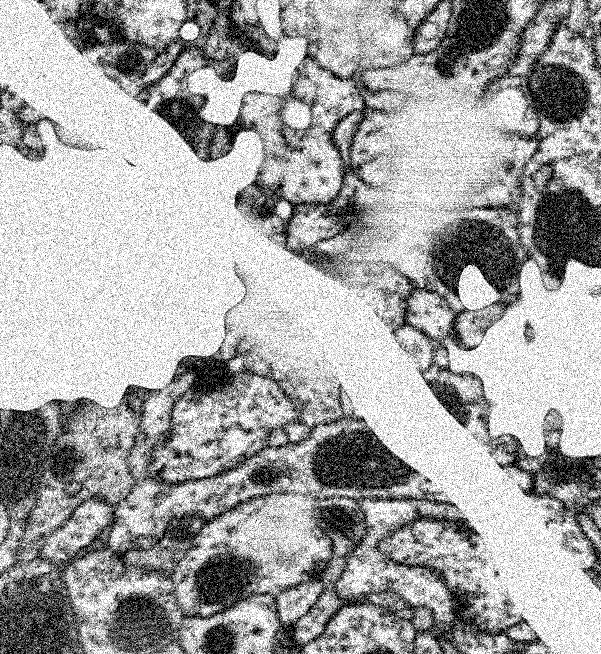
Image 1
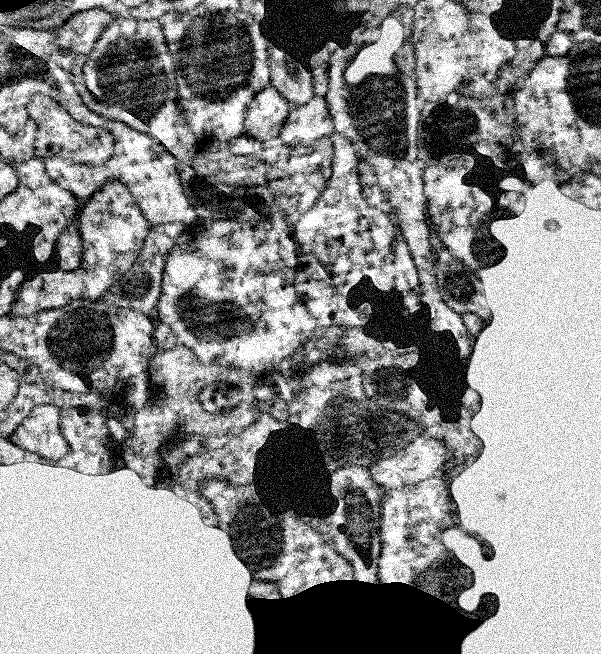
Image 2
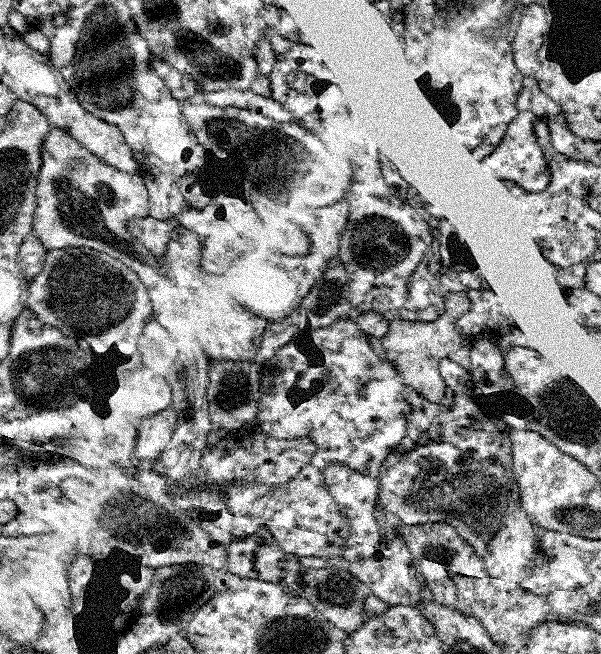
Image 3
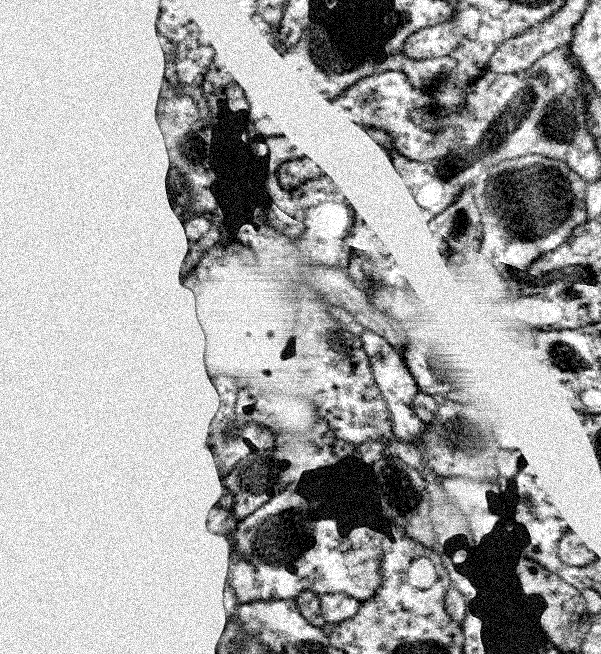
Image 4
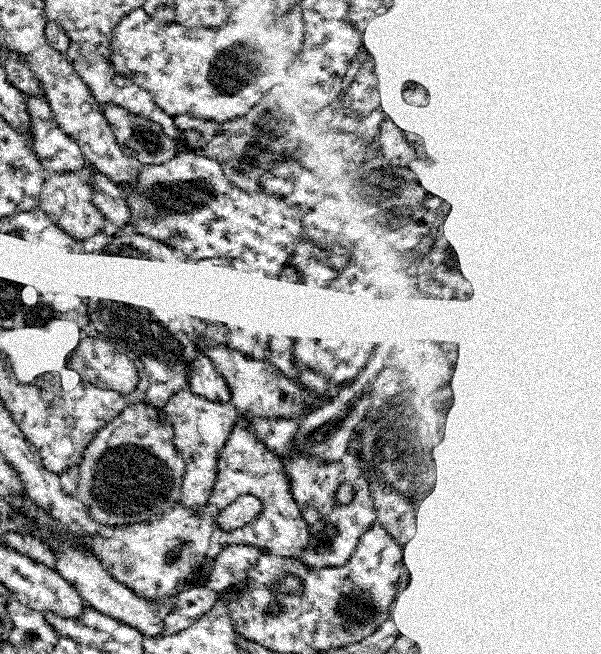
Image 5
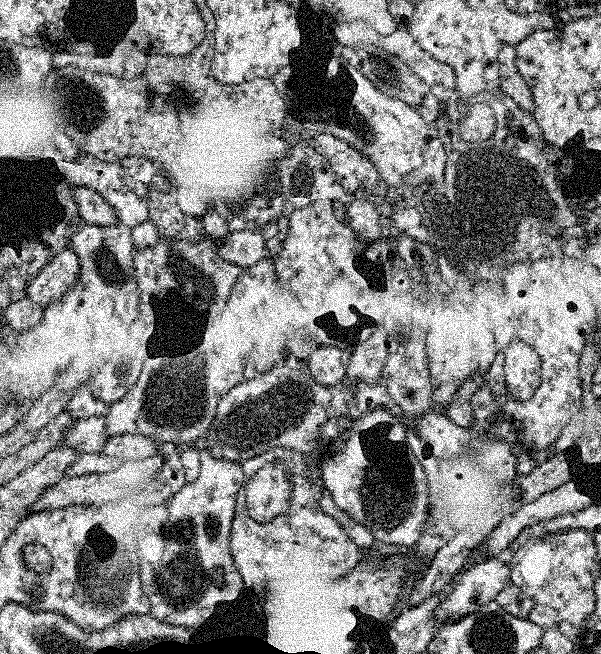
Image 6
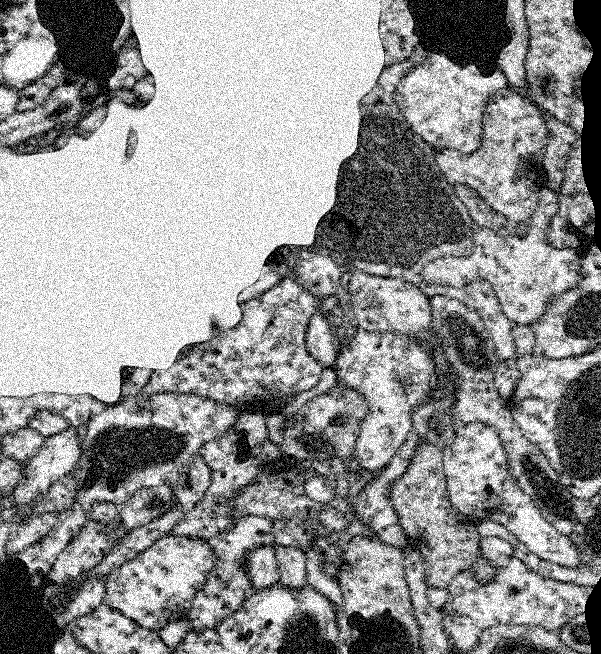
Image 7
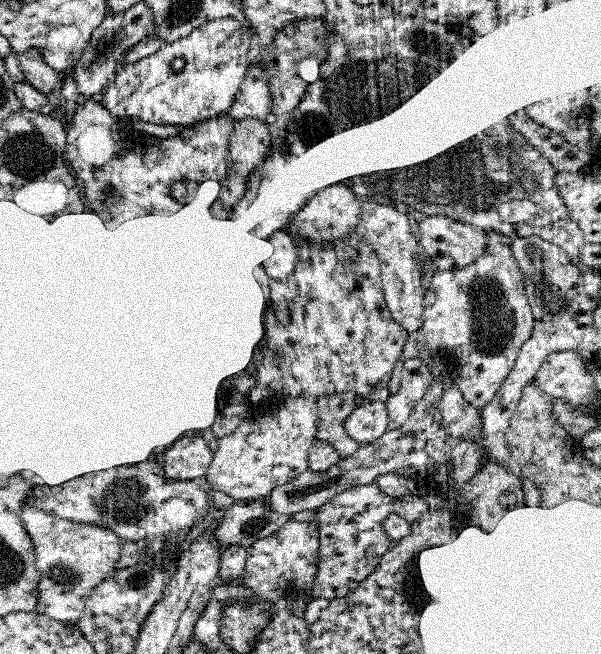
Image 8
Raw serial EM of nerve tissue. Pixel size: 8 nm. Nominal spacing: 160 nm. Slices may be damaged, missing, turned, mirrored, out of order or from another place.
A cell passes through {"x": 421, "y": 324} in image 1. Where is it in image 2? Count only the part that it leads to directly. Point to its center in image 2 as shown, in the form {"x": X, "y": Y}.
{"x": 266, "y": 115}

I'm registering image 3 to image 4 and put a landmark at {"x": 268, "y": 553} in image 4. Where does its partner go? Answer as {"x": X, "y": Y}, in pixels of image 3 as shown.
{"x": 308, "y": 649}

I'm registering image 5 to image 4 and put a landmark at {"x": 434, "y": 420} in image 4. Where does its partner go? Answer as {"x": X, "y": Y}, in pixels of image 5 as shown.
{"x": 114, "y": 210}

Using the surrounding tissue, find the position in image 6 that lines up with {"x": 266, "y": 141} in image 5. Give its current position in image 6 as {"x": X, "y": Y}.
{"x": 178, "y": 265}

